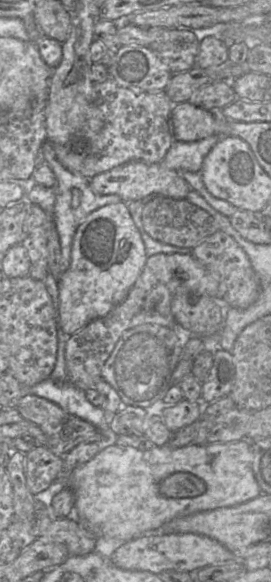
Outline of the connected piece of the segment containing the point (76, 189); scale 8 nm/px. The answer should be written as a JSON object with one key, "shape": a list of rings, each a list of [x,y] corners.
{"shape":[[[45,142],[42,145],[42,152],[45,163],[51,168],[55,177],[56,185],[54,187],[56,201],[53,210],[53,220],[59,236],[61,248],[62,271],[66,271],[71,263],[71,249],[75,233],[85,220],[85,218],[93,211],[108,205],[115,204],[121,200],[118,195],[98,195],[94,193],[90,187],[89,179],[78,174],[75,174],[66,169],[56,158],[53,145],[50,142]]]}

